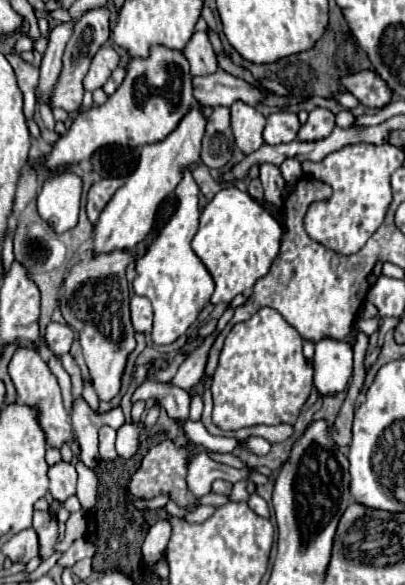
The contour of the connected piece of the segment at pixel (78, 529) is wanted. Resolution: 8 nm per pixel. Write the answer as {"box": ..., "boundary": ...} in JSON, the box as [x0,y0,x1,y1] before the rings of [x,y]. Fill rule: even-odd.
{"box":[54,511,87,552],"boundary":[[[78,511],[70,514],[66,522],[65,533],[67,533],[64,540],[58,542],[54,547],[55,552],[67,551],[73,542],[77,539],[83,538],[87,532],[87,523],[85,514],[83,511]]]}

